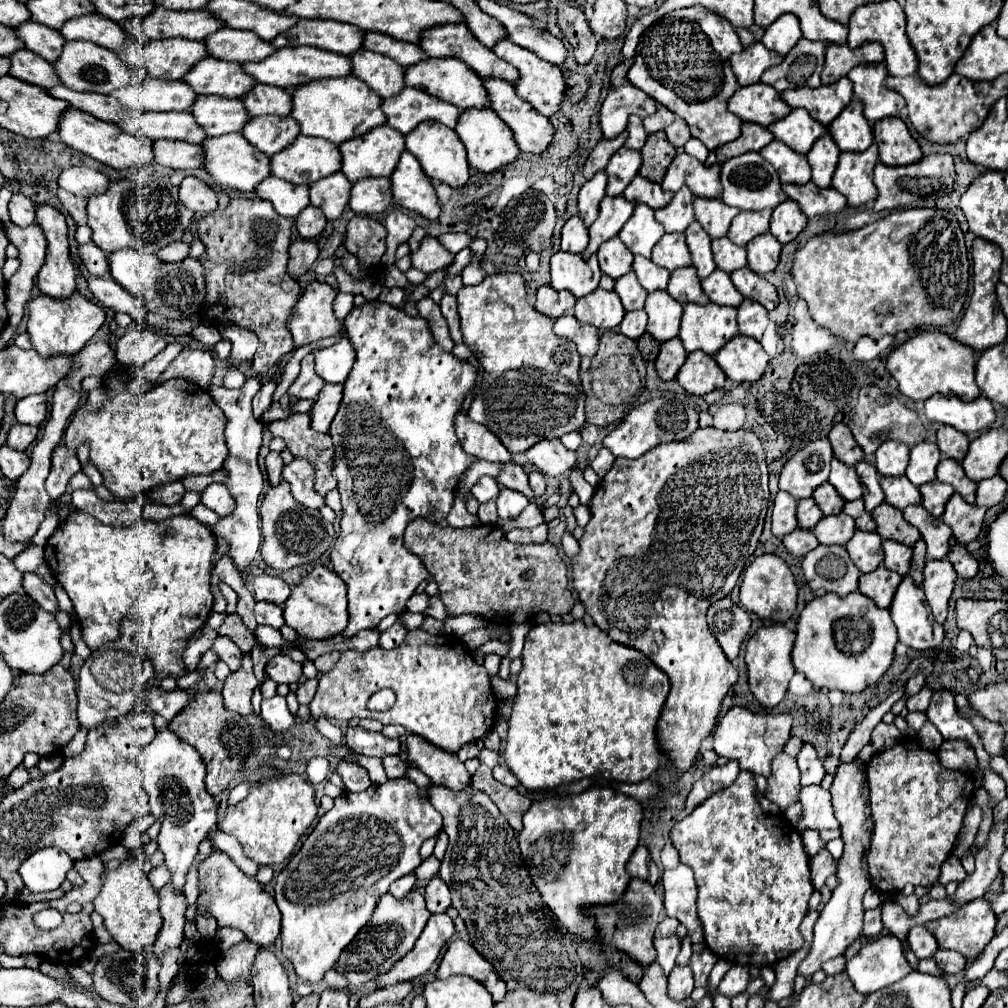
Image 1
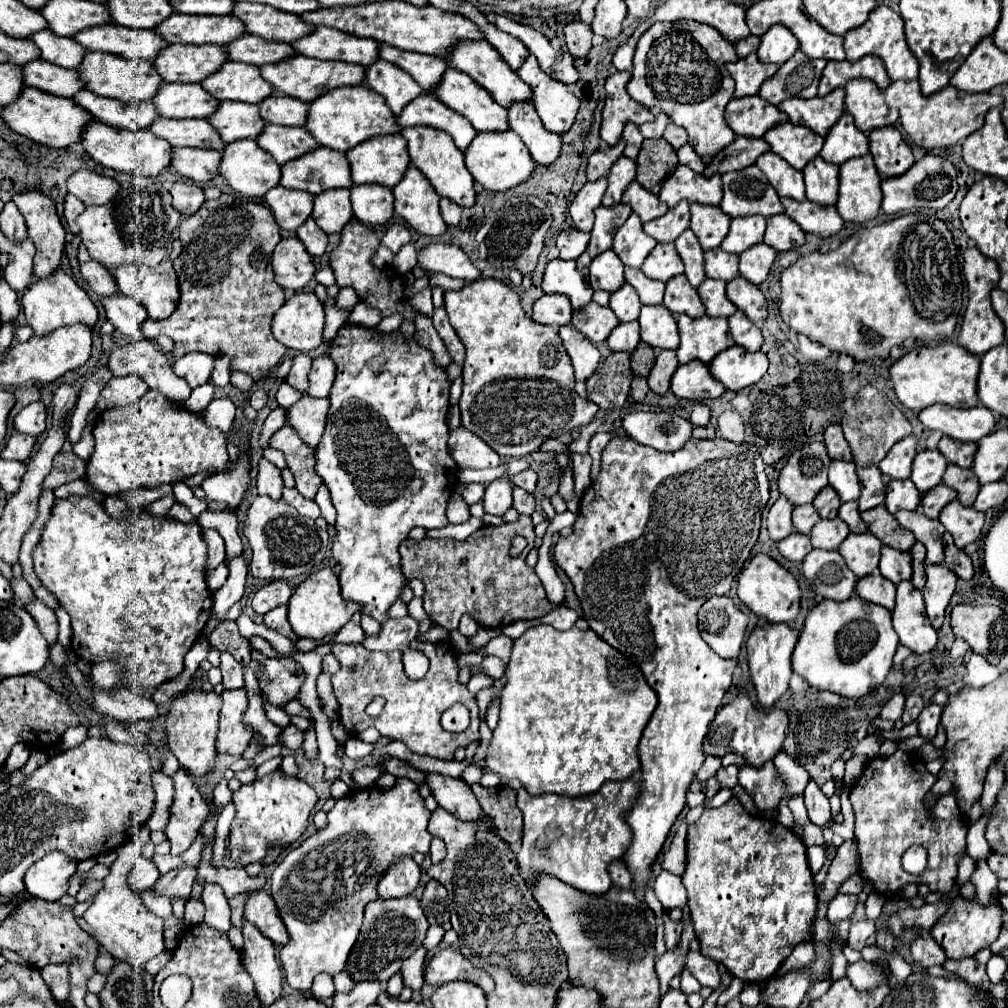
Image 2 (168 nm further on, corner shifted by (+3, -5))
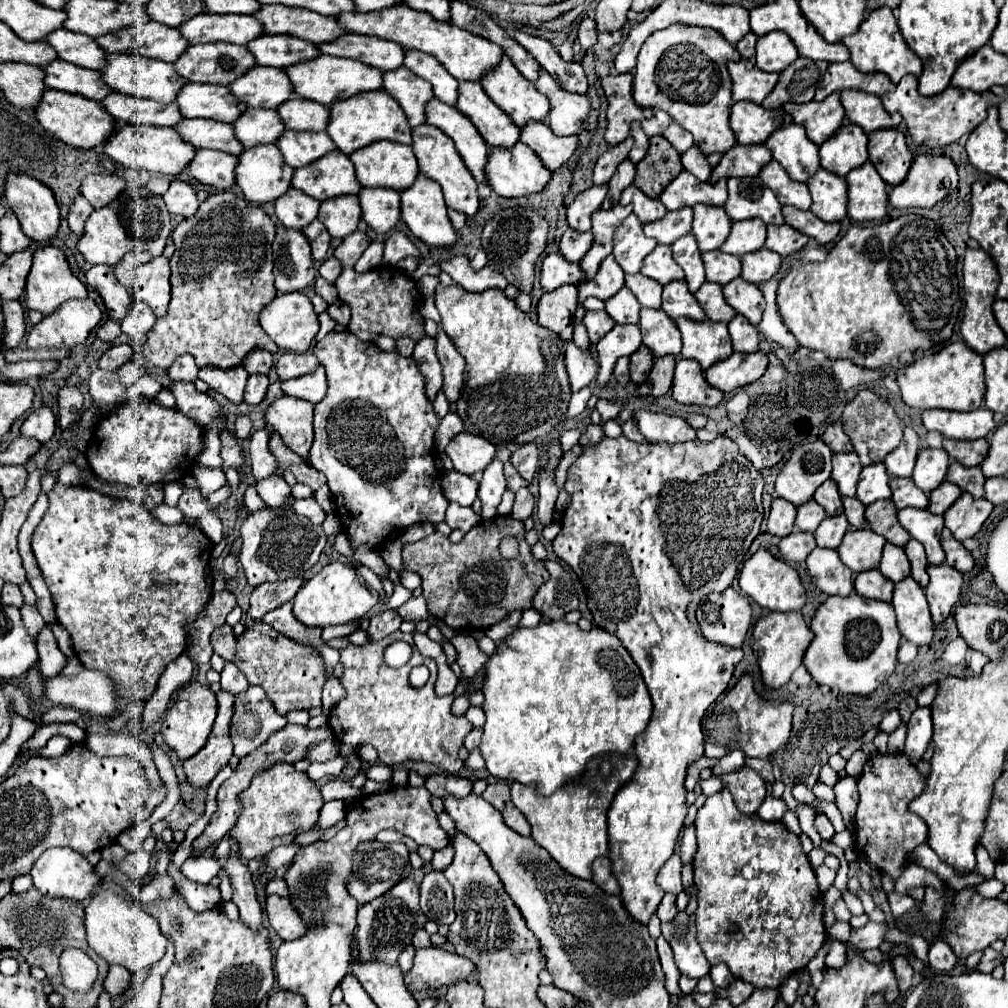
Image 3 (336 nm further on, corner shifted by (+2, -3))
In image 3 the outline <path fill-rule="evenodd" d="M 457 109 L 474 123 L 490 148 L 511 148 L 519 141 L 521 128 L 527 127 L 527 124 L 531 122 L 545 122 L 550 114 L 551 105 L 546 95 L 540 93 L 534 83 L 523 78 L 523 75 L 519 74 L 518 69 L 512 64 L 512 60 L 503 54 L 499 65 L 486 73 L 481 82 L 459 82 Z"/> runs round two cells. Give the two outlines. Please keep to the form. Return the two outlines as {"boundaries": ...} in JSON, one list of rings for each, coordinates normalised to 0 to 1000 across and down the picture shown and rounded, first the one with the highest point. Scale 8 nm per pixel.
{"boundaries":[[[[499,54],[495,64],[480,74],[480,77],[477,78],[477,84],[486,99],[516,127],[523,126],[523,123],[527,121],[541,121],[546,113],[546,99],[532,88],[530,82],[515,73],[514,68],[508,63],[508,60],[503,58],[501,54]]],[[[455,81],[453,108],[466,118],[486,147],[507,147],[516,138],[517,127],[480,91],[477,81]]]]}

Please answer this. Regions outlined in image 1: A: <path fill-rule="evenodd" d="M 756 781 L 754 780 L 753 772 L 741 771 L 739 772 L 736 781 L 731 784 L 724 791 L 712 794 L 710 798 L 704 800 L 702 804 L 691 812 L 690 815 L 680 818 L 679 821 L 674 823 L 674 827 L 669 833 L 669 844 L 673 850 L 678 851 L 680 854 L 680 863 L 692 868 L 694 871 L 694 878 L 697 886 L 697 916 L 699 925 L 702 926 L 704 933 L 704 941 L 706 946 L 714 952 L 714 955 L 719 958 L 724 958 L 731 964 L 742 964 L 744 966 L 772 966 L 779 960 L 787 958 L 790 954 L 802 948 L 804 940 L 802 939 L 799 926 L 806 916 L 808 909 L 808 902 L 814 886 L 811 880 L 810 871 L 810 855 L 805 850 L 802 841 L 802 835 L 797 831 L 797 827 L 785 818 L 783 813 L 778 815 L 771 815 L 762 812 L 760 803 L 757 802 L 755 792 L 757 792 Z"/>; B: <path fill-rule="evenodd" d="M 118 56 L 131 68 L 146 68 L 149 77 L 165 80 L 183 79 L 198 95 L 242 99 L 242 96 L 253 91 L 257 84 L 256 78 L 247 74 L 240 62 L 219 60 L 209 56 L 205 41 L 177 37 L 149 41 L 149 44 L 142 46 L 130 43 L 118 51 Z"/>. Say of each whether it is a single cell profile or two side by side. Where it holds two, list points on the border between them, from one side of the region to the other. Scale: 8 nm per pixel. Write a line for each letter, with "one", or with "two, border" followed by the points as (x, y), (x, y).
A: one
B: two, border (208, 56), (202, 59), (183, 78)

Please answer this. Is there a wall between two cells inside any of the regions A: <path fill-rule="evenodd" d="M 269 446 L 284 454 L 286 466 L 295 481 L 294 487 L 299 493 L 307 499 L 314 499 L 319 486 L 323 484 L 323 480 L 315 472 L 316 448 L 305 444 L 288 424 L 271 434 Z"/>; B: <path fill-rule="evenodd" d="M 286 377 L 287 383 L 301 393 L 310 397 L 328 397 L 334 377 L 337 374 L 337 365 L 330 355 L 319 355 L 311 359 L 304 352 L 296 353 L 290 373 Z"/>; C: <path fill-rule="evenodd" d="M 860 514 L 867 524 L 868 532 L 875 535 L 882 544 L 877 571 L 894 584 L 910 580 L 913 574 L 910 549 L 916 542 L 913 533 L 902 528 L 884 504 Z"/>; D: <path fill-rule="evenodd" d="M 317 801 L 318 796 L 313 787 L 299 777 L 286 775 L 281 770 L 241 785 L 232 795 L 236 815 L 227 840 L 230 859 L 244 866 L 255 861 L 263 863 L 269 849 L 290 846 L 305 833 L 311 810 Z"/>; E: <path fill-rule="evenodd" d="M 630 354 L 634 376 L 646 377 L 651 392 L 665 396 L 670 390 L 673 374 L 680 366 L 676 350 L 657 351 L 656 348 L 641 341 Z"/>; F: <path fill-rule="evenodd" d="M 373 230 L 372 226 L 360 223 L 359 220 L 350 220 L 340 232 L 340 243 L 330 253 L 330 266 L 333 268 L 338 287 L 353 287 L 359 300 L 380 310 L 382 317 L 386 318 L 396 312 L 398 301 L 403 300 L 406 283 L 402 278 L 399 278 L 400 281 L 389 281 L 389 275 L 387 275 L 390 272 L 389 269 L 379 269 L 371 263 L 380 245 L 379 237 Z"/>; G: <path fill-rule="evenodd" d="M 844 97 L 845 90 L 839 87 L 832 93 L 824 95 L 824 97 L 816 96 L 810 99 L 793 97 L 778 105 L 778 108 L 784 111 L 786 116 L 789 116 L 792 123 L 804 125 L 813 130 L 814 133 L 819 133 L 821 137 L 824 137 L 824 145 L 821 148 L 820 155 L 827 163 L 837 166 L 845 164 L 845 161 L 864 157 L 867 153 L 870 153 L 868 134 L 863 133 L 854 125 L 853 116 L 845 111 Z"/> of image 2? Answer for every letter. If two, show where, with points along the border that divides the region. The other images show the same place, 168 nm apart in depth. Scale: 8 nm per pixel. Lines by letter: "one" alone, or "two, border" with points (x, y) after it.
A: one
B: two, border (312, 359), (307, 375), (308, 388), (305, 391), (306, 393)
C: two, border (882, 546), (890, 546), (909, 552)
D: one
E: two, border (657, 351), (653, 366), (646, 377)
F: one
G: two, border (844, 110), (832, 124), (824, 138)

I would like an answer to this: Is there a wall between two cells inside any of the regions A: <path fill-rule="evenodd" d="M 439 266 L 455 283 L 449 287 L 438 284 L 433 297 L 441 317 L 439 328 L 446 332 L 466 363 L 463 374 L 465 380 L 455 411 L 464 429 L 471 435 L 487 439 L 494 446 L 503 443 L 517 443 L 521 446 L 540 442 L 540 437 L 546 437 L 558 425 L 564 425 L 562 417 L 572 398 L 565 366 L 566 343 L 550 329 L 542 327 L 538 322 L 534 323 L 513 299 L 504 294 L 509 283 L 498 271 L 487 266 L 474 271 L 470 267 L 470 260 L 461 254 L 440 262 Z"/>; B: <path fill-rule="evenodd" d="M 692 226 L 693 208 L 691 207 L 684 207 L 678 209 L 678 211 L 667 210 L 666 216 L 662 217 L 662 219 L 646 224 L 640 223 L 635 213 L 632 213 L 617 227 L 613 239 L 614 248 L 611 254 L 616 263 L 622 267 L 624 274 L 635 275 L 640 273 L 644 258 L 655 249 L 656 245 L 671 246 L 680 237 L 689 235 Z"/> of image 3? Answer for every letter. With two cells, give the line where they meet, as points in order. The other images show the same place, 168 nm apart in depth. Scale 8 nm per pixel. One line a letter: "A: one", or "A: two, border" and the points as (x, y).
A: two, border (455, 284), (471, 292), (482, 292), (487, 288), (498, 288), (503, 291)
B: two, border (643, 224), (643, 232), (659, 243)

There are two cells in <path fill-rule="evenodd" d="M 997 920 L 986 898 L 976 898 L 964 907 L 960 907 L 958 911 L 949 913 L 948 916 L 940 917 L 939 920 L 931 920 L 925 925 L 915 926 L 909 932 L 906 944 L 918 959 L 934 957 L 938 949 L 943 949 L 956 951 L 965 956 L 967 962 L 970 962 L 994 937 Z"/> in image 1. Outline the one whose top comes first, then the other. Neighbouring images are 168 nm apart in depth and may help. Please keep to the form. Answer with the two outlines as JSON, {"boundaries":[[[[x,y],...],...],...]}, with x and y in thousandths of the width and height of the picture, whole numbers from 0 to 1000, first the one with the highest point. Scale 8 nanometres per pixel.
{"boundaries":[[[[973,890],[964,893],[956,900],[952,900],[950,904],[933,910],[932,913],[924,913],[918,918],[921,924],[929,930],[932,941],[948,943],[957,948],[959,954],[962,954],[974,944],[978,937],[986,930],[989,913],[990,911],[986,907],[984,899],[978,894],[978,891]]],[[[919,918],[908,919],[901,927],[899,937],[911,951],[927,949],[932,941],[931,934]]]]}

